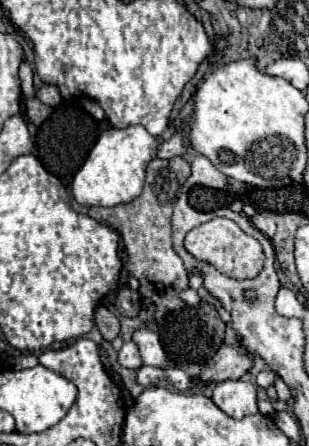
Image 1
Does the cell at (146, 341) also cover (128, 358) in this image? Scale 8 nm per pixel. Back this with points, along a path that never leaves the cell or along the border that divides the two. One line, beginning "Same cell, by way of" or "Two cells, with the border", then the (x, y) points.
Two cells, with the border (132, 340), (139, 349), (144, 365)

